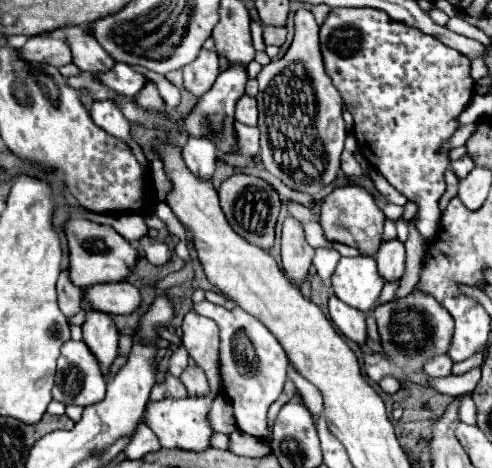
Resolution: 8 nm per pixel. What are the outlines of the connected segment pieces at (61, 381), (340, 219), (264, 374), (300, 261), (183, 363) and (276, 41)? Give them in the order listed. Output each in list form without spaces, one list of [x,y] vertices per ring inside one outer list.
[[[66,341],[58,357],[56,385],[52,397],[64,405],[92,405],[104,399],[106,379],[96,365],[96,357],[88,353],[88,347],[82,341]]]
[[[348,185],[334,189],[324,201],[320,211],[320,225],[324,229],[326,239],[338,241],[350,247],[356,247],[362,255],[376,255],[382,243],[382,225],[384,213],[378,209],[374,197],[360,185]]]
[[[202,301],[192,307],[198,315],[210,317],[216,321],[220,329],[220,373],[222,373],[222,385],[224,393],[230,399],[234,407],[236,425],[240,431],[254,435],[254,437],[266,437],[266,413],[268,407],[278,399],[282,393],[284,381],[286,381],[286,367],[288,357],[284,349],[278,345],[276,337],[252,315],[242,311],[240,307],[228,311],[220,305],[214,305],[210,301]]]
[[[292,215],[286,217],[282,227],[282,269],[296,287],[308,275],[312,257],[314,257],[314,247],[308,245],[302,223]]]
[[[181,344],[176,348],[176,351],[172,353],[170,357],[170,365],[168,365],[168,371],[174,375],[174,377],[180,377],[180,373],[188,367],[188,353],[184,349],[184,345]]]
[[[264,27],[266,45],[282,45],[286,41],[286,27]]]

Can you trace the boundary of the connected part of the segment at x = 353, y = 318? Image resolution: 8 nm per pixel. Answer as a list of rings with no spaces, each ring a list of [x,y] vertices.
[[[330,295],[328,299],[328,311],[334,321],[334,325],[352,341],[364,343],[366,337],[366,315],[358,309],[342,303],[336,295]]]

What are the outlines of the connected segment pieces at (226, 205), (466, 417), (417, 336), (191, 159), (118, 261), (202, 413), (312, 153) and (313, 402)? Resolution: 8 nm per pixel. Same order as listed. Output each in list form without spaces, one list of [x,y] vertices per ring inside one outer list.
[[[234,173],[232,177],[228,177],[222,185],[220,185],[220,205],[222,211],[226,215],[226,221],[230,223],[230,227],[244,237],[248,243],[270,251],[274,245],[274,225],[276,225],[276,217],[280,211],[280,197],[276,193],[276,189],[262,181],[260,177],[254,175],[246,175],[246,173]]]
[[[470,397],[460,401],[460,419],[468,425],[476,425],[476,405]]]
[[[416,285],[406,297],[396,297],[388,303],[374,307],[374,319],[378,323],[378,333],[382,341],[382,353],[368,353],[364,357],[366,375],[372,381],[380,381],[384,377],[406,379],[408,375],[422,371],[426,361],[438,355],[448,353],[448,345],[452,345],[452,315],[428,293],[420,293]]]
[[[204,131],[204,135],[200,137],[190,135],[182,149],[182,157],[194,175],[202,179],[212,179],[216,167],[216,147],[208,131]]]
[[[72,217],[66,223],[66,237],[70,245],[70,279],[80,289],[86,289],[90,285],[126,281],[136,267],[138,249],[134,249],[128,239],[124,239],[108,225]]]
[[[210,391],[206,397],[194,397],[194,399],[162,399],[162,401],[150,401],[144,411],[144,423],[154,431],[162,447],[178,447],[188,451],[202,451],[208,447],[212,429],[206,421],[206,413],[210,409],[212,399],[216,397],[216,391]]]
[[[308,9],[294,15],[294,41],[286,55],[262,67],[258,75],[258,129],[260,159],[268,173],[290,189],[316,195],[330,185],[340,171],[346,125],[342,119],[344,101],[328,77],[320,53],[318,23]]]
[[[290,367],[290,371],[288,371],[288,377],[294,381],[294,384],[309,411],[314,416],[319,416],[324,409],[323,398],[320,391],[301,375],[298,375],[292,367]]]

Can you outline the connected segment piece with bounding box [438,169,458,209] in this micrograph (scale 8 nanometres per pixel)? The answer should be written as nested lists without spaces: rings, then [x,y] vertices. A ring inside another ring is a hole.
[[[448,169],[444,175],[446,175],[446,177],[444,177],[444,179],[446,179],[446,191],[444,191],[444,195],[440,197],[440,203],[438,203],[440,209],[446,209],[448,201],[458,193],[458,177],[456,177],[450,169]]]

